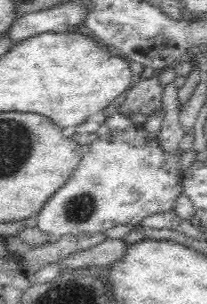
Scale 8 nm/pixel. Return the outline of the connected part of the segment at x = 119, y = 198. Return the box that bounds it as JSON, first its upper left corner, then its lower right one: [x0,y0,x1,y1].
[36,124,182,240]

